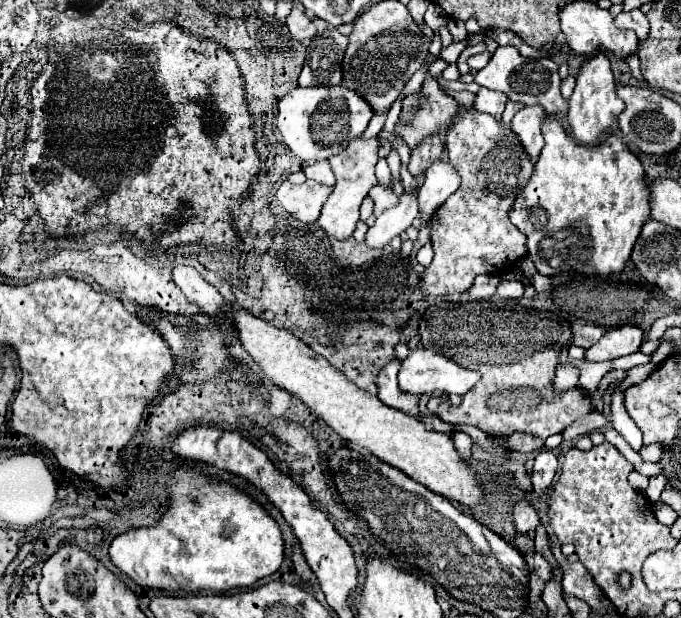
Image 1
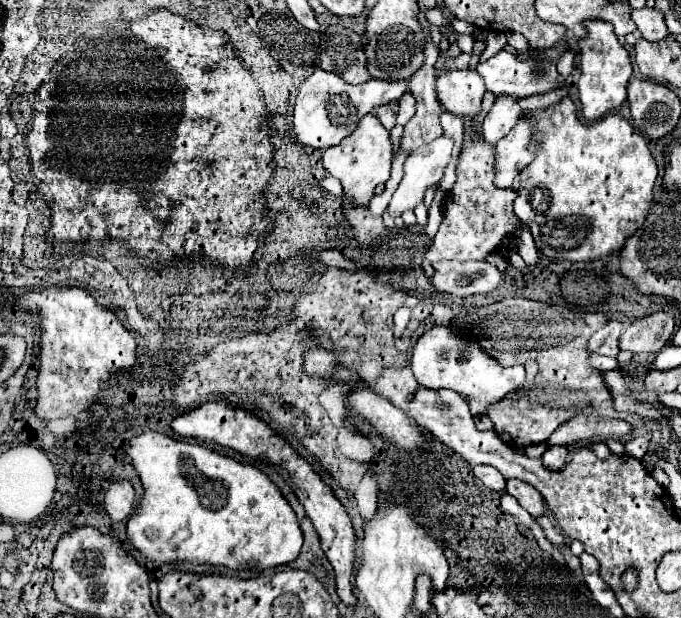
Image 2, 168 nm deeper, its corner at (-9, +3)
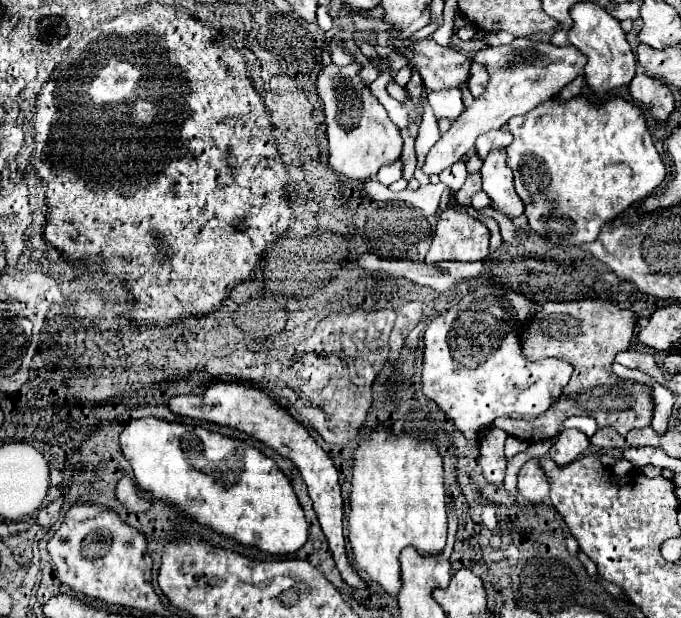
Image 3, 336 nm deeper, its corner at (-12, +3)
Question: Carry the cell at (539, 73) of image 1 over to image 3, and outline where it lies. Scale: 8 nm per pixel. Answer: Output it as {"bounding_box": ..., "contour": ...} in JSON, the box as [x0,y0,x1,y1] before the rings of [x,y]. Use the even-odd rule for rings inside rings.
{"bounding_box":[468,63,490,97],"contour":[[[474,63],[474,65],[472,65],[472,77],[470,77],[470,81],[468,81],[470,93],[472,93],[474,97],[480,97],[480,93],[486,91],[488,79],[490,79],[490,77],[488,77],[486,67],[480,65],[480,63]]]}

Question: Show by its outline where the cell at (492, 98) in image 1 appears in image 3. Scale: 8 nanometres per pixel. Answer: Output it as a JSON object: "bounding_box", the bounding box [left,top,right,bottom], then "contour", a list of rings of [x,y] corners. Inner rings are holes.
{"bounding_box":[474,127,512,159],"contour":[[[502,127],[502,129],[494,129],[494,131],[488,131],[488,133],[482,133],[478,137],[474,149],[484,159],[490,153],[490,149],[506,149],[510,143],[512,143],[512,133],[508,133],[508,129]]]}

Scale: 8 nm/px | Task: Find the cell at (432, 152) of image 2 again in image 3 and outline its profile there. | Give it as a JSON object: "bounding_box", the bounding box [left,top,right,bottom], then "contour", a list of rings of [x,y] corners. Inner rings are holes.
{"bounding_box":[420,31,586,175],"contour":[[[506,31],[489,33],[487,40],[498,47],[490,45],[474,55],[472,61],[484,63],[490,71],[488,89],[478,99],[474,99],[474,103],[452,123],[448,133],[444,133],[440,141],[428,151],[420,167],[426,175],[440,175],[444,169],[448,169],[472,151],[478,135],[492,129],[500,129],[508,123],[510,117],[524,115],[532,111],[538,103],[552,99],[564,85],[574,81],[584,71],[586,57],[576,47],[556,47],[552,43],[544,43],[530,37],[514,38]]]}

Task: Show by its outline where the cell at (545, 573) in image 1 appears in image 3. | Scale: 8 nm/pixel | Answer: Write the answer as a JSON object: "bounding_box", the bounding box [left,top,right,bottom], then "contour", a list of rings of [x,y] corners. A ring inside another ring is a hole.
{"bounding_box":[480,425,506,483],"contour":[[[494,425],[486,427],[480,439],[480,465],[486,481],[502,483],[506,475],[506,457],[504,457],[504,441],[506,433]]]}

